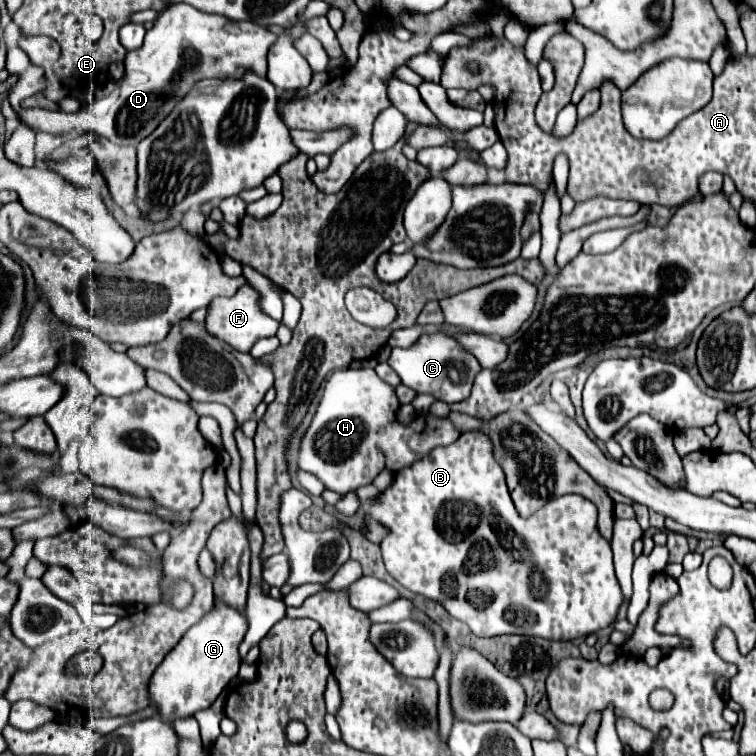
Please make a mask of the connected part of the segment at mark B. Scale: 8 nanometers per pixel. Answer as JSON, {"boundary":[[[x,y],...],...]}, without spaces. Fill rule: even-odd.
{"boundary":[[[478,430],[464,432],[456,442],[452,442],[448,446],[438,446],[436,450],[432,450],[430,454],[420,458],[412,466],[406,466],[404,470],[394,472],[392,484],[384,492],[380,492],[380,496],[366,510],[366,514],[374,522],[378,522],[380,526],[384,526],[388,530],[388,534],[380,542],[380,548],[382,548],[382,558],[384,558],[384,564],[386,564],[386,570],[390,572],[390,576],[396,578],[404,588],[408,588],[416,594],[422,594],[428,600],[434,600],[440,606],[444,606],[444,610],[452,618],[468,624],[472,634],[476,634],[476,636],[522,634],[522,636],[540,636],[540,638],[548,638],[548,640],[574,640],[574,638],[598,632],[616,620],[618,608],[622,604],[622,592],[620,592],[620,586],[618,586],[618,580],[614,574],[610,544],[600,536],[598,526],[596,526],[596,506],[582,496],[570,494],[570,496],[560,496],[560,498],[554,498],[552,502],[546,502],[530,518],[520,518],[512,504],[512,498],[508,494],[504,470],[500,470],[500,464],[496,462],[494,454],[492,454],[492,440],[486,438]],[[470,520],[476,520],[474,528],[472,528]]]}

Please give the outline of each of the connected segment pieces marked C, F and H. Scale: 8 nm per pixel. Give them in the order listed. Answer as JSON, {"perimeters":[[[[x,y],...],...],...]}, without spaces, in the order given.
{"perimeters":[[[[422,334],[412,346],[394,348],[388,358],[388,364],[400,376],[402,384],[420,394],[432,394],[434,398],[444,400],[448,404],[468,398],[474,378],[482,368],[478,360],[470,352],[466,352],[456,340],[446,338],[442,334]]],[[[244,284],[232,298],[216,298],[216,300],[212,300],[212,304],[208,306],[206,326],[208,326],[210,334],[222,338],[232,348],[236,348],[240,352],[250,352],[250,348],[252,348],[252,344],[256,340],[266,338],[266,336],[276,336],[276,330],[278,330],[280,324],[276,320],[272,320],[270,316],[260,312],[256,290],[252,286],[248,286],[248,284]]],[[[372,368],[336,370],[324,386],[316,414],[302,436],[298,466],[318,476],[328,490],[346,494],[370,484],[382,470],[384,460],[374,446],[376,432],[396,418],[400,402],[394,388],[382,382]]]]}

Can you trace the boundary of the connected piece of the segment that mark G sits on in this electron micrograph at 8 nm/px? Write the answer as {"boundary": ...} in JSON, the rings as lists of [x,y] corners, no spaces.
{"boundary":[[[216,602],[212,612],[208,612],[196,626],[192,626],[154,670],[148,684],[148,698],[150,706],[156,710],[156,716],[166,724],[174,724],[176,720],[194,716],[198,710],[212,706],[228,682],[238,674],[238,644],[242,642],[244,632],[244,614]]]}

